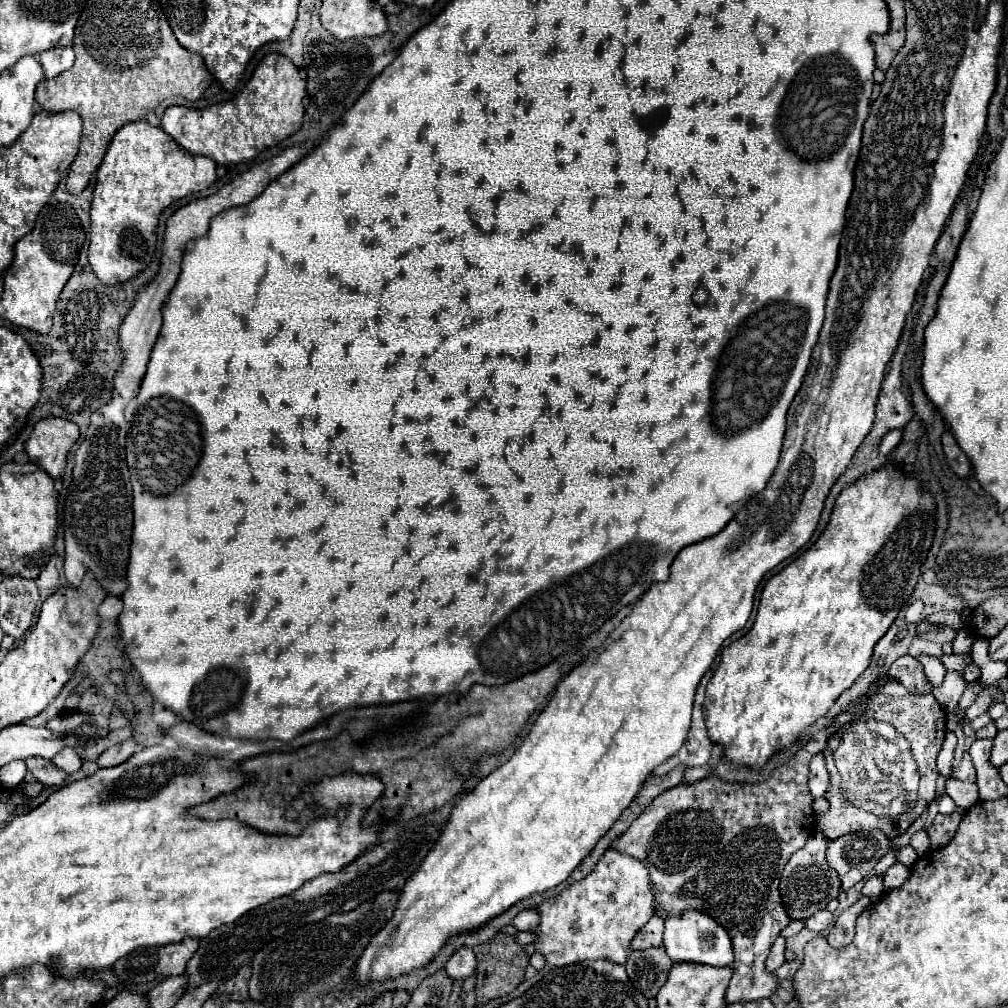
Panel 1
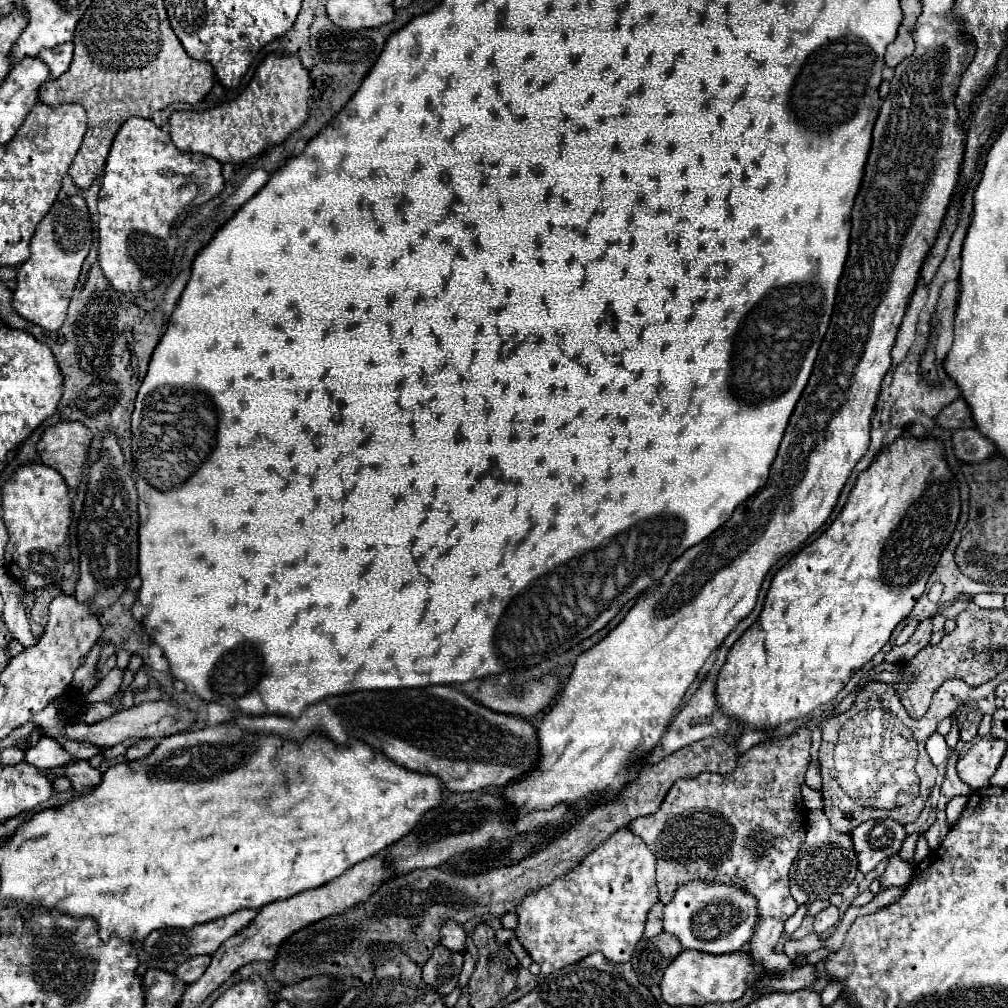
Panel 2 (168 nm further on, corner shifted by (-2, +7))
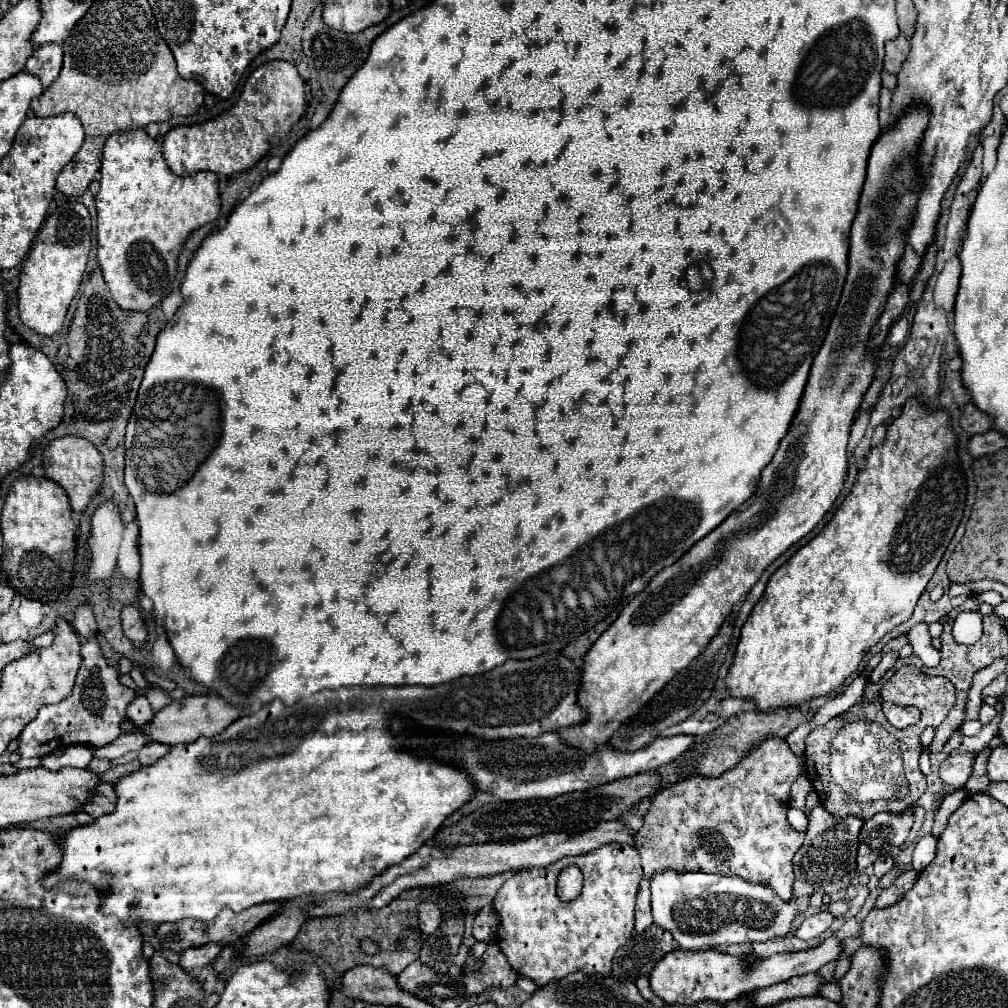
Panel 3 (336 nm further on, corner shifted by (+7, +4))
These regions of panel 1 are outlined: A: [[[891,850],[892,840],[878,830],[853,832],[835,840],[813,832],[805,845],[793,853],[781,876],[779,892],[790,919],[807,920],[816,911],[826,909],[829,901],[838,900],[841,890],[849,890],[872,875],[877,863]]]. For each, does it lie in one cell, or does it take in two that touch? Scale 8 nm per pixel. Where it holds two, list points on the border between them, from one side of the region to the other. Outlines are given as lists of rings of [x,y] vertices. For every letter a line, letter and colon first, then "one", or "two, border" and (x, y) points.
A: two, border (830, 840), (825, 852), (825, 858), (838, 874), (842, 889)

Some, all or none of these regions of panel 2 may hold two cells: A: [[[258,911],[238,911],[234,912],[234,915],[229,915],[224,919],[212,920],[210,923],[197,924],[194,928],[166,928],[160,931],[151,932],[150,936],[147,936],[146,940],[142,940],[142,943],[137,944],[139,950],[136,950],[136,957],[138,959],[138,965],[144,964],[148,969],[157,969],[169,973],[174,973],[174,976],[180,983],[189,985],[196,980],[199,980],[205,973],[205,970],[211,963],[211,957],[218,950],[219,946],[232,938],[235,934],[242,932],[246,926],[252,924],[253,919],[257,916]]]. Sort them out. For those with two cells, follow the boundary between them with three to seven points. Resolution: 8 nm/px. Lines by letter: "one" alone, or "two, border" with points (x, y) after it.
A: two, border (211, 956), (206, 954), (193, 956), (183, 961), (174, 972)

